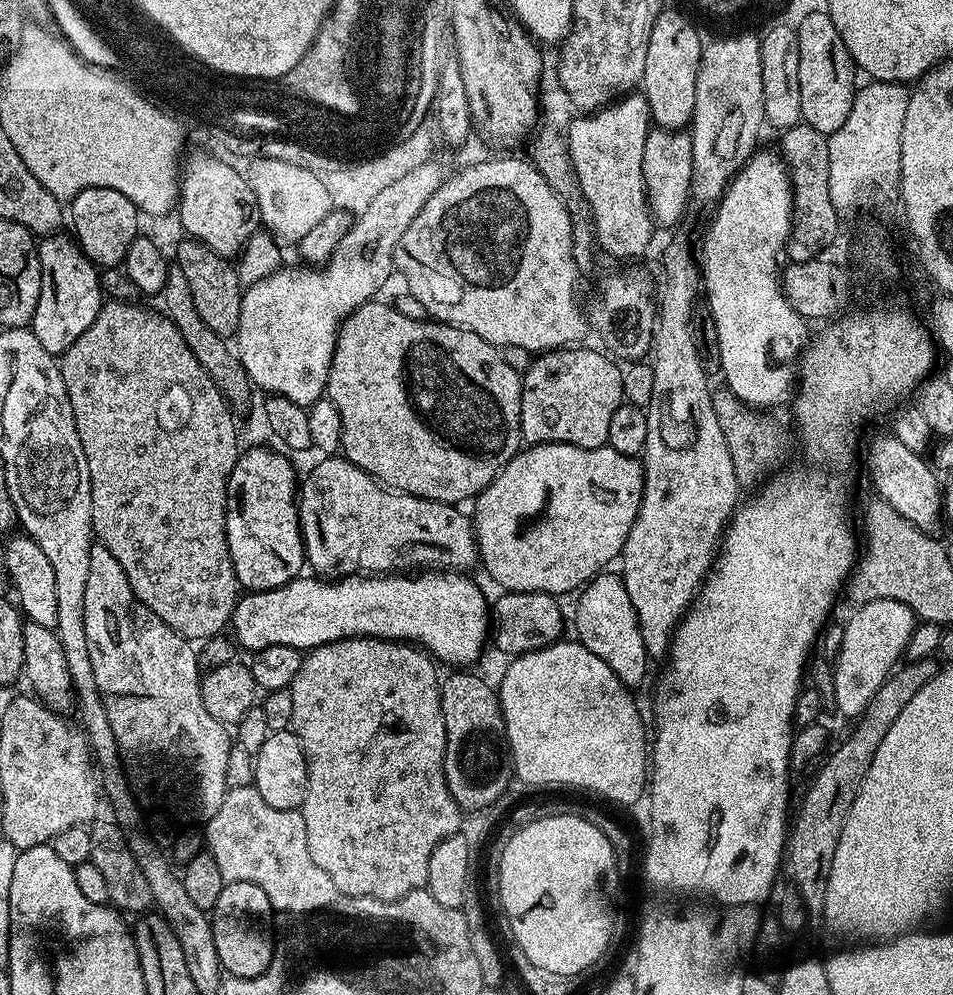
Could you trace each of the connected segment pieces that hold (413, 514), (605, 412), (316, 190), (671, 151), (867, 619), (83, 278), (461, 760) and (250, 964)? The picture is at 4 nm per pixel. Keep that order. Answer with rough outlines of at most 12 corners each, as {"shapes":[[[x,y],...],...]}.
{"shapes":[[[332,454],[298,484],[320,578],[472,570],[459,507]],[[569,346],[523,373],[520,434],[607,445],[625,403],[611,355]],[[287,164],[252,168],[259,223],[299,245],[333,196]],[[653,127],[642,150],[648,209],[676,224],[692,195],[692,137]],[[890,598],[843,621],[837,710],[858,718],[908,650],[918,617]],[[71,235],[36,249],[30,327],[42,350],[78,342],[102,303],[101,273]],[[472,670],[440,685],[444,777],[465,813],[513,783],[500,697]],[[225,883],[210,910],[220,967],[260,976],[273,915],[263,890]]]}

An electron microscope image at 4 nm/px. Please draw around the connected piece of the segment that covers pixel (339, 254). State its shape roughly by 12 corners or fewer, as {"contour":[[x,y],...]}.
{"contour":[[416,172],[320,266],[240,297],[234,351],[261,393],[325,395],[336,334],[394,276],[428,201]]}

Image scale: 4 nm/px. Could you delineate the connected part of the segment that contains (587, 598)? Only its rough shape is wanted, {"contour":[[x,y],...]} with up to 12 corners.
{"contour":[[605,570],[579,596],[575,635],[629,690],[648,676],[634,602]]}

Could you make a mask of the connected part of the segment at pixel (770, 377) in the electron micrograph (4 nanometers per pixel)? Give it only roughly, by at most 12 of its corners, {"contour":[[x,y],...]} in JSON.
{"contour":[[757,150],[698,244],[723,383],[793,399],[809,321],[788,301],[792,178]]}

